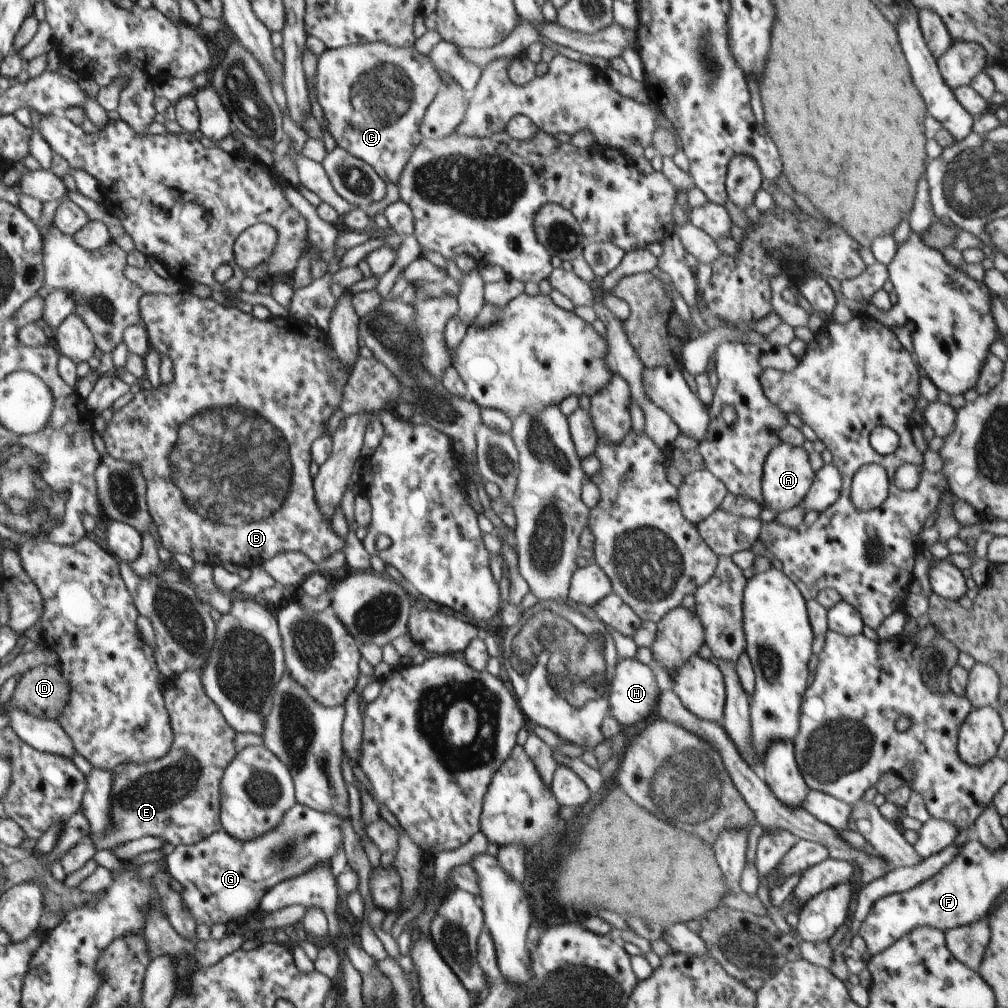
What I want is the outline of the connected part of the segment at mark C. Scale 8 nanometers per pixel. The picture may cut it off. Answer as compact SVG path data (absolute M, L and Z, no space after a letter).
M366 42L327 49L318 56L314 83L318 103L329 125L328 131L337 146L372 166L385 183L393 182L398 185L402 168L423 140L420 133L422 118L430 102L442 88L439 72L429 56L421 54L414 46L399 48L386 42Z

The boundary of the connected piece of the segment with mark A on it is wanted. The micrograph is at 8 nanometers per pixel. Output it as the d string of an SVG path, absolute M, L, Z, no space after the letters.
M781 442L766 458L763 473L760 474L760 488L764 496L764 507L767 516L790 510L802 503L808 495L814 481L814 472L810 466L809 454L803 447L792 446Z

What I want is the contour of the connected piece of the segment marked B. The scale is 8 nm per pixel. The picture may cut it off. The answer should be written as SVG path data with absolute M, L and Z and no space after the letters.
M188 290L180 291L178 294L145 295L144 299L139 301L139 307L141 324L146 330L148 342L159 354L164 354L172 360L174 378L168 384L160 384L158 389L136 388L134 399L114 412L106 430L100 435L108 455L114 459L132 462L140 468L142 476L146 478L147 506L164 548L172 554L184 553L194 562L205 562L213 567L231 562L248 569L262 565L284 552L301 552L314 564L320 564L336 552L344 552L346 538L340 538L332 529L331 520L326 520L324 512L320 512L320 506L315 500L313 478L310 476L310 464L313 461L310 454L312 442L326 432L330 416L334 414L334 410L340 409L343 389L351 372L348 366L344 366L336 356L332 356L326 350L326 335L317 326L310 326L291 316L285 319L276 317L258 320L236 306L222 306L211 298L202 300Z

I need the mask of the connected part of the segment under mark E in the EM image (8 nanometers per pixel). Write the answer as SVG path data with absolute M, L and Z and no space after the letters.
M188 670L178 677L171 676L164 682L164 702L171 716L172 732L175 734L174 743L168 754L158 760L150 760L143 764L127 763L114 768L112 780L112 824L114 828L108 834L91 834L94 848L97 851L110 850L118 844L126 844L146 836L160 836L162 840L179 845L192 845L207 839L214 832L223 830L220 822L220 780L226 766L232 762L236 754L235 738L237 733L226 722L219 706L207 696L200 681L200 674Z

